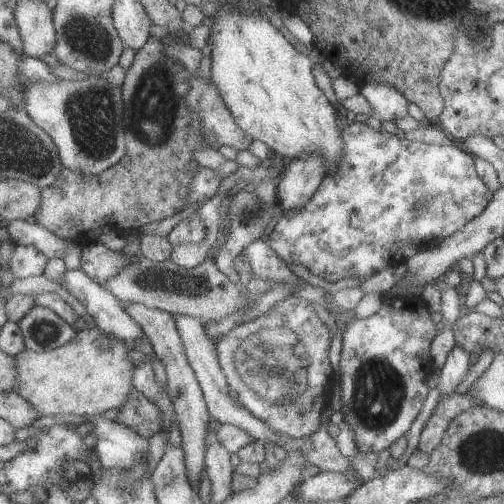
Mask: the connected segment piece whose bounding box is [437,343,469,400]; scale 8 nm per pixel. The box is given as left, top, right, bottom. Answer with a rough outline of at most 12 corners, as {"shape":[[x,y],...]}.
{"shape":[[456,343],[448,353],[437,385],[450,396],[466,378],[469,354]]}

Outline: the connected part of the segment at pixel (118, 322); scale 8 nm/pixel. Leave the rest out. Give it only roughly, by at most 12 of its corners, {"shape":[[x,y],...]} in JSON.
{"shape":[[69,269],[59,284],[87,307],[96,326],[132,344],[145,337],[123,302]]}

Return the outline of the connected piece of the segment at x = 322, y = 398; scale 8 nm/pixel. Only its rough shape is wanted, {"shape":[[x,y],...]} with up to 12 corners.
{"shape":[[292,294],[215,346],[238,403],[300,439],[331,405],[330,328]]}

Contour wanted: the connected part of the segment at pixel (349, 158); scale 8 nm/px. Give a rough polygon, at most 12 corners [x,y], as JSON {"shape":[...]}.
{"shape":[[342,130],[268,246],[323,281],[440,246],[493,193],[475,157]]}

